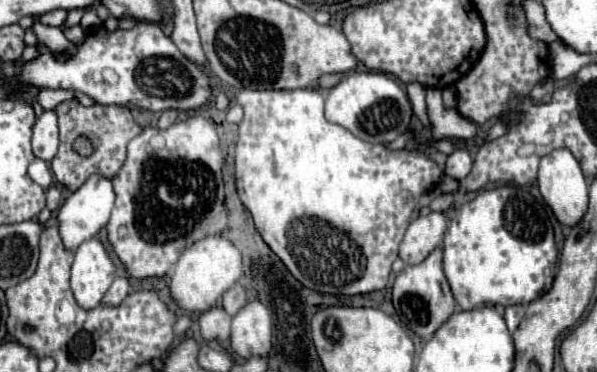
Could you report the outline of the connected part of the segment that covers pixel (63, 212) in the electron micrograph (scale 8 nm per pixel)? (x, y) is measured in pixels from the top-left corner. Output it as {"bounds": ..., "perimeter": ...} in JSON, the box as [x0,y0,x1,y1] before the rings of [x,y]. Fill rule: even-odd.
{"bounds":[58,174,114,250],"perimeter":[[[92,174],[58,210],[58,228],[60,228],[60,236],[62,242],[68,250],[76,250],[82,242],[86,242],[88,238],[96,236],[110,220],[110,212],[114,208],[114,188],[112,188],[112,180],[100,174]]]}

